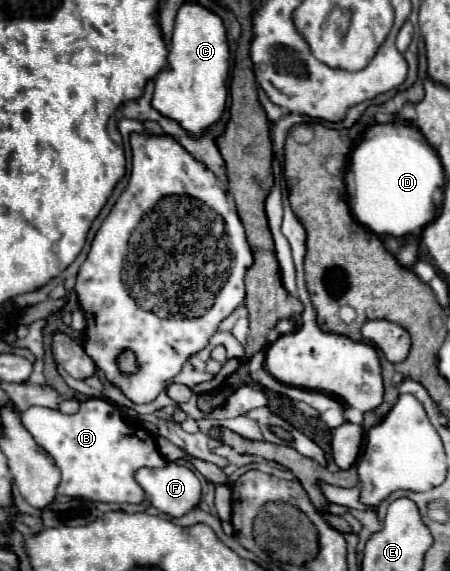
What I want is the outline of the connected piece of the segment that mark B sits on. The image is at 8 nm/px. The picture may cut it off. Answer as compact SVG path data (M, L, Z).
M104 398L87 399L80 404L77 414L71 416L51 408L29 408L21 412L21 424L61 470L57 492L63 496L93 502L141 504L145 492L137 484L135 472L143 466L163 468L167 464L157 446L153 446L153 436L125 424L120 409Z

